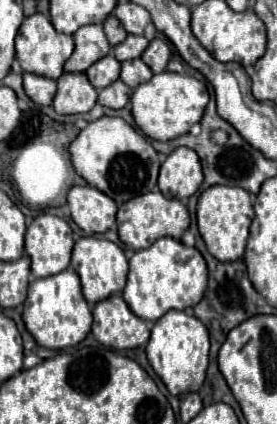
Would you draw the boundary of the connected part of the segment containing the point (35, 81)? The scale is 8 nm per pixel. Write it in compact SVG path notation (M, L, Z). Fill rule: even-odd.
M24 73L24 91L38 105L52 105L56 95L56 81L34 73Z

